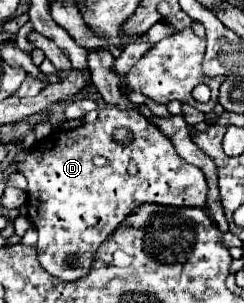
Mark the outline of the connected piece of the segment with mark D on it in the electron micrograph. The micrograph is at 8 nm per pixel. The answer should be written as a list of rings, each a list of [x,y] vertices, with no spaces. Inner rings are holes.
[[[115,106],[103,108],[99,112],[97,122],[93,124],[83,124],[75,130],[61,130],[59,134],[53,132],[49,134],[43,142],[33,146],[29,154],[19,160],[17,170],[27,176],[29,180],[29,218],[33,226],[39,232],[39,242],[37,242],[37,252],[39,252],[39,262],[41,266],[57,278],[63,280],[75,280],[87,274],[91,266],[91,258],[99,244],[119,226],[119,222],[131,214],[137,206],[145,202],[157,202],[157,204],[169,204],[169,206],[197,206],[201,208],[205,204],[207,196],[207,182],[203,172],[185,162],[173,148],[171,140],[161,134],[161,130],[145,120],[139,112],[135,110],[119,110]],[[125,128],[133,134],[133,140],[127,144],[121,144],[115,140],[115,130]],[[95,156],[105,156],[109,160],[109,166],[97,168],[93,164]],[[135,162],[139,168],[139,176],[129,176],[127,174],[127,164]]]

